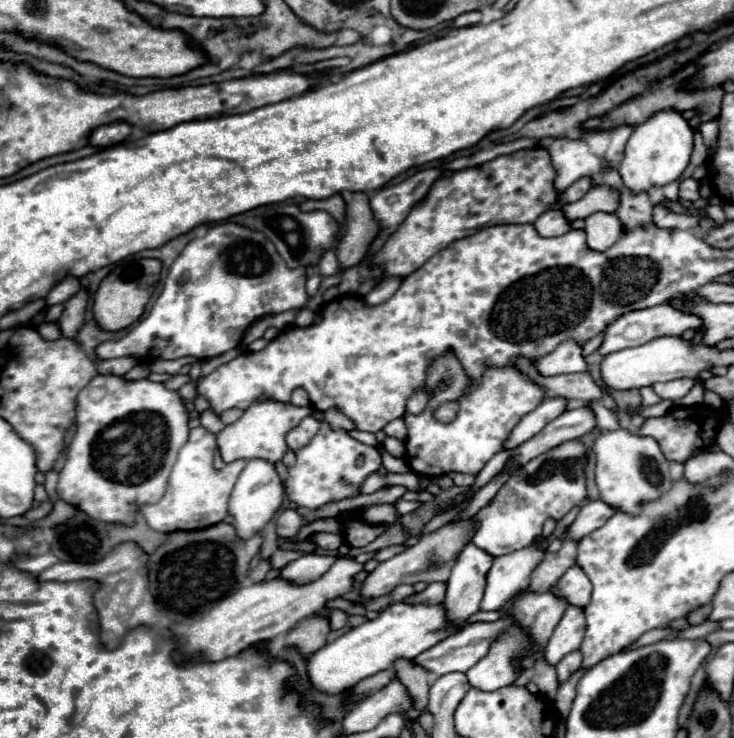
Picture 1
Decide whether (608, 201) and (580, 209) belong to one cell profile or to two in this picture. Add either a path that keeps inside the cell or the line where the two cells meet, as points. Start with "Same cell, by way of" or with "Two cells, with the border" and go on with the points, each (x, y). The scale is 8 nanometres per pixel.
Same cell, by way of (594, 203)

